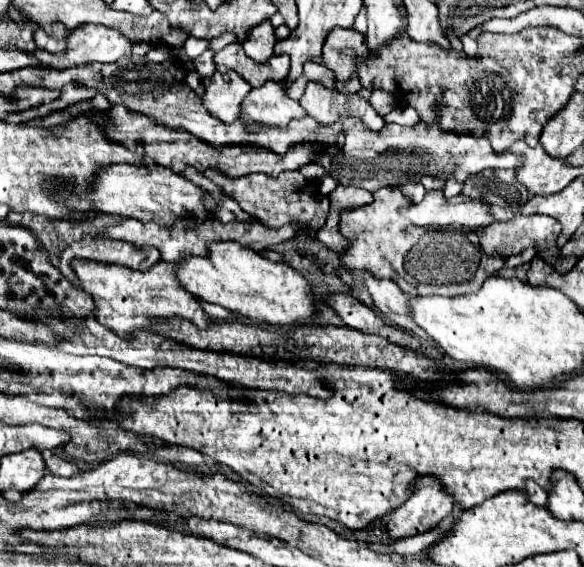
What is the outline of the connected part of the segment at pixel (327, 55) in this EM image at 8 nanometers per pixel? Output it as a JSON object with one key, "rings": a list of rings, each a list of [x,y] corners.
{"rings":[[[342,28],[330,30],[322,48],[322,64],[326,64],[338,80],[348,80],[350,74],[356,70],[356,62],[362,58],[368,58],[364,34]]]}

